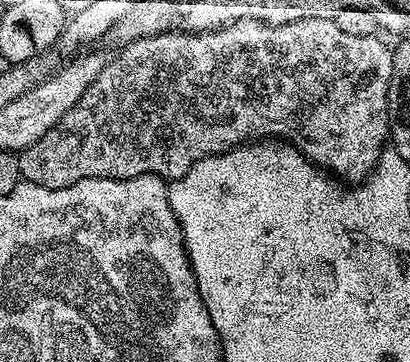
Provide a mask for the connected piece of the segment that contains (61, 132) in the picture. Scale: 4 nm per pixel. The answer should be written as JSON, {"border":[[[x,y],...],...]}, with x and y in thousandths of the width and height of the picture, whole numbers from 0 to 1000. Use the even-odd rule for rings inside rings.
{"border":[[[749,52],[746,58],[707,58],[707,69],[661,75],[656,64],[610,58],[571,58],[527,86],[407,86],[400,97],[378,97],[356,108],[320,110],[300,133],[285,163],[266,160],[254,177],[249,202],[200,257],[190,290],[102,378],[102,390],[83,390],[83,401],[46,420],[49,489],[61,506],[102,511],[112,522],[151,522],[180,511],[202,494],[315,494],[349,483],[383,483],[388,494],[417,500],[439,494],[483,445],[515,428],[539,428],[590,406],[617,390],[690,390],[724,406],[773,461],[807,478],[822,497],[849,511],[885,506],[907,481],[927,425],[941,412],[951,384],[946,356],[946,238],[956,210],[959,133],[944,130],[917,97],[861,102],[834,91],[807,52]]]}

